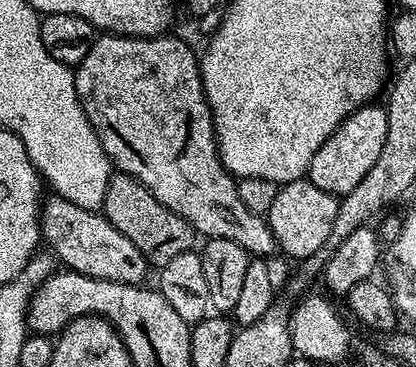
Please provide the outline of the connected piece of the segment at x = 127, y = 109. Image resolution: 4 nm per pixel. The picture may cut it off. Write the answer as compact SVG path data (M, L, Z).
M112 34L98 35L91 46L91 50L87 50L87 58L83 58L83 62L75 65L73 74L77 100L83 106L83 114L87 114L87 122L91 122L91 126L95 130L103 150L108 154L109 162L114 169L119 172L126 172L131 178L138 180L152 196L159 198L159 202L163 202L163 206L167 206L167 210L175 210L175 214L179 214L179 218L183 218L190 224L198 237L211 240L227 238L231 242L239 242L239 246L243 246L243 250L247 250L250 257L269 258L272 252L276 253L278 251L278 246L271 234L266 217L251 214L251 210L247 210L247 206L243 206L243 202L239 202L237 180L225 169L217 153L217 135L213 132L213 112L209 109L209 103L203 90L198 53L196 51L193 53L189 49L187 41L180 40L179 37L173 35L162 34L152 38L115 36Z

